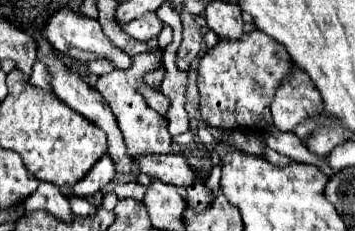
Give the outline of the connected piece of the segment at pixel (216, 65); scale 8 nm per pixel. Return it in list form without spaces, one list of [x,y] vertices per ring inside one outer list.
[[[261,31],[245,33],[239,41],[221,39],[215,49],[199,61],[199,93],[201,115],[211,127],[257,129],[273,127],[269,117],[269,97],[277,89],[277,81],[289,75],[291,57],[281,43]]]

